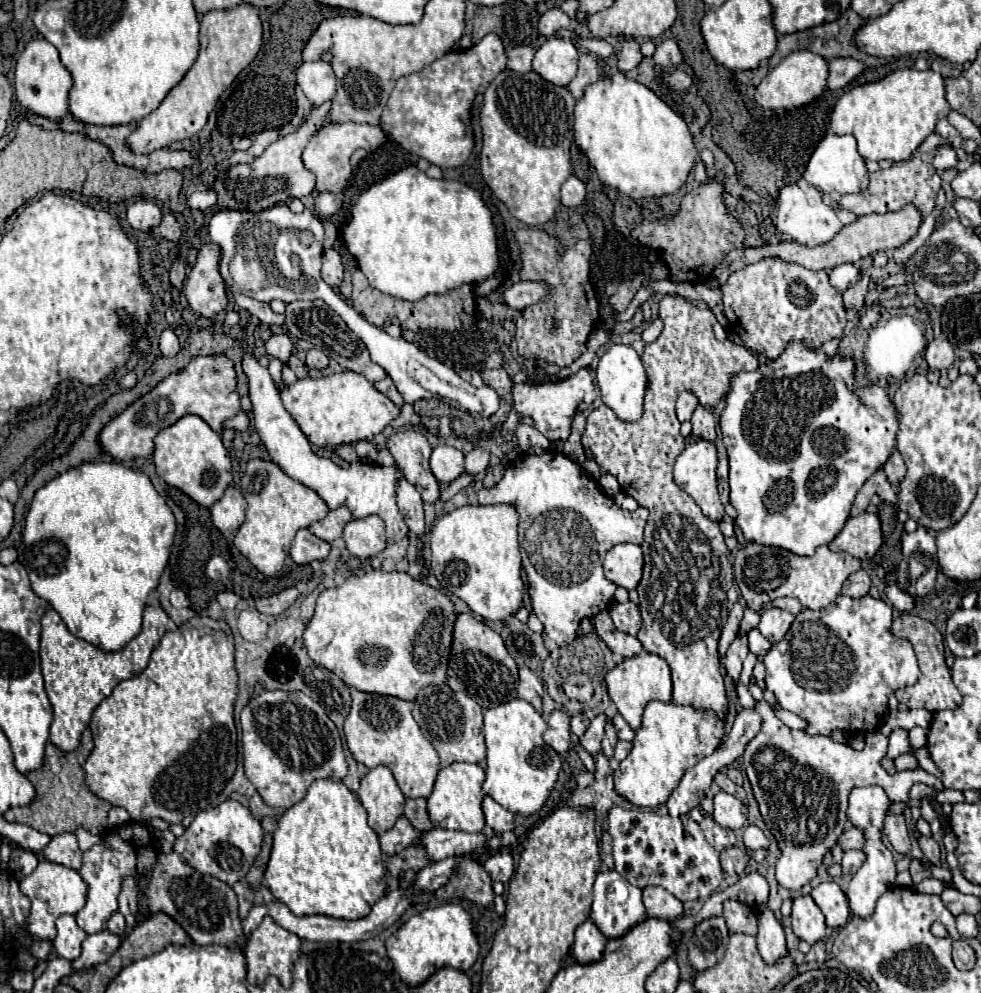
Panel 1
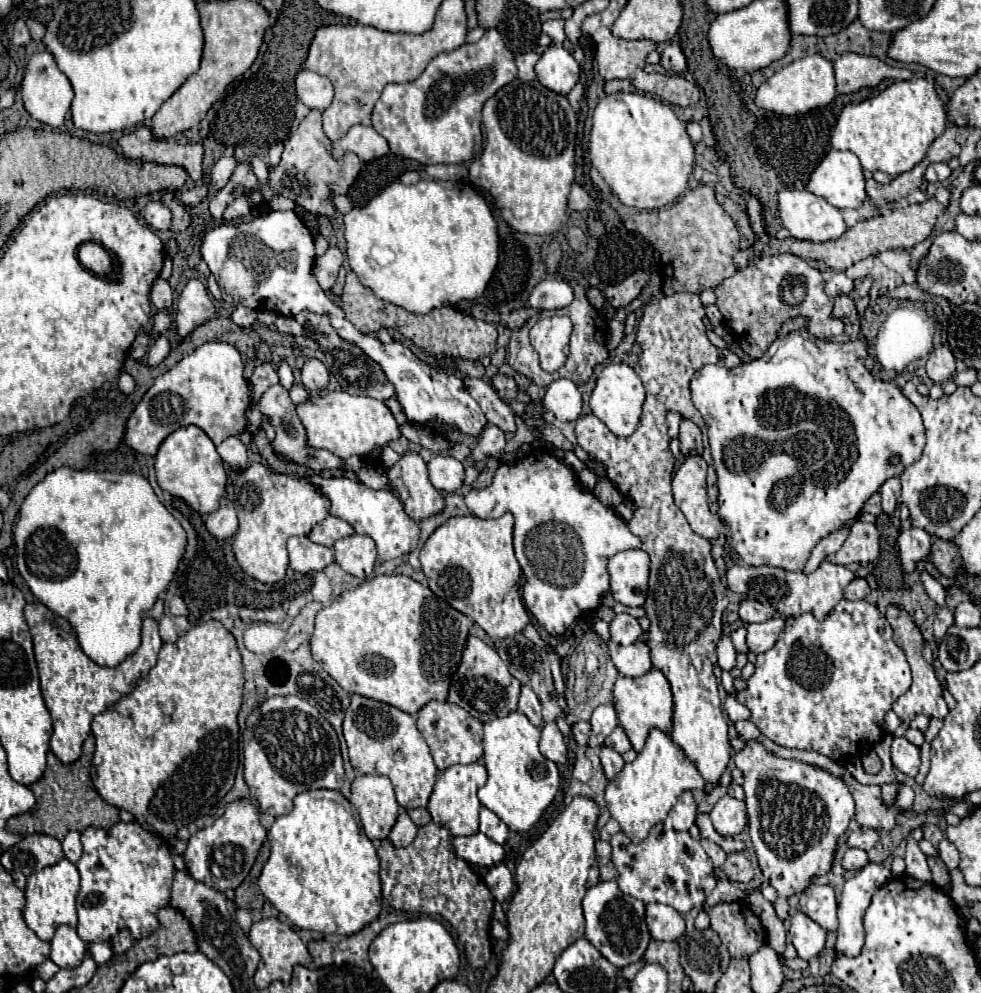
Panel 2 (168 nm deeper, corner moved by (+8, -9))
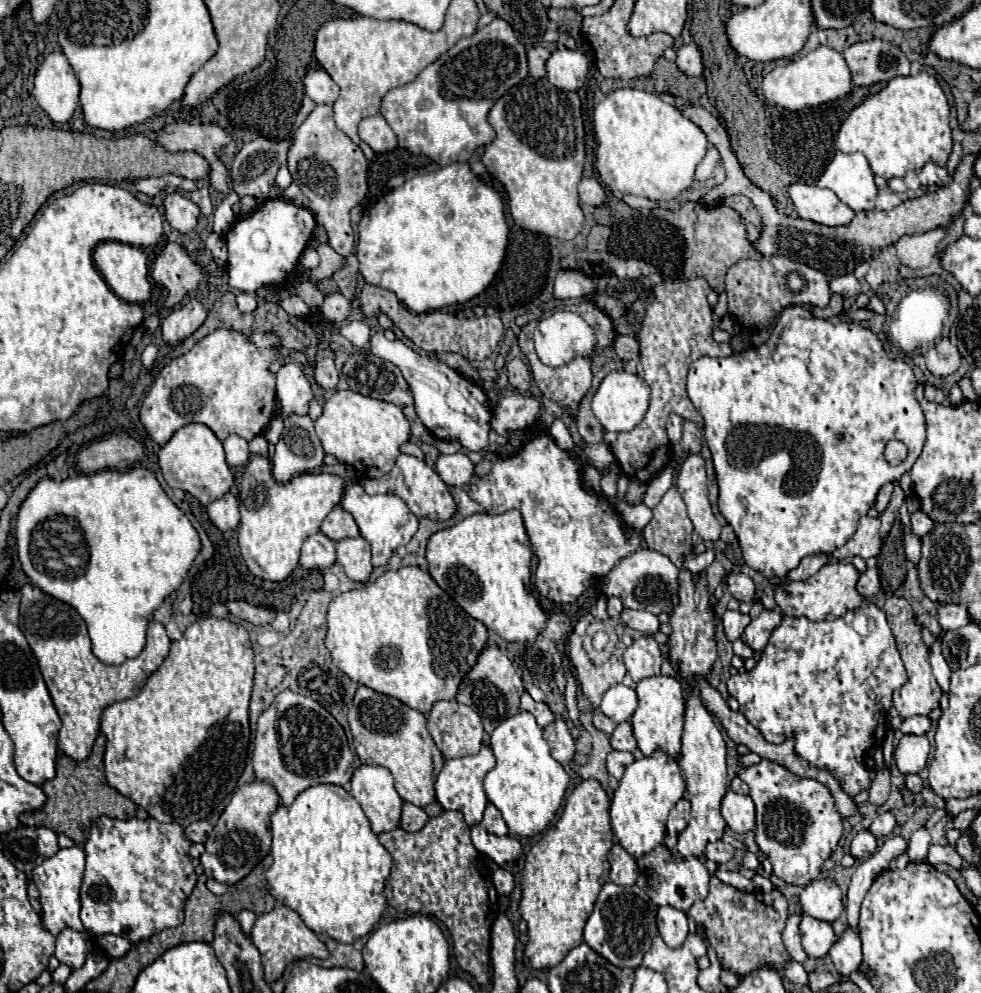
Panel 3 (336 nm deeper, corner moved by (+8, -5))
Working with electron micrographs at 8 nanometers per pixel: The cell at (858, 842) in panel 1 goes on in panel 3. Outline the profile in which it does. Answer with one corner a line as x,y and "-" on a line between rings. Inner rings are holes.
882,813
882,815
878,815
878,817
870,823
868,831
870,831
876,839
882,839
882,837
890,835
890,833
894,831
894,827
896,827
894,815
892,815
892,813

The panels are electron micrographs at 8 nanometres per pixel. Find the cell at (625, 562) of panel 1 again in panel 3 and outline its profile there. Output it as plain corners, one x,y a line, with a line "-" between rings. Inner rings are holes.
638,549
636,553
620,559
616,567
602,579
602,591
608,597
620,597
628,609
644,609
654,615
670,613
674,601
678,603
678,569
662,553
652,549

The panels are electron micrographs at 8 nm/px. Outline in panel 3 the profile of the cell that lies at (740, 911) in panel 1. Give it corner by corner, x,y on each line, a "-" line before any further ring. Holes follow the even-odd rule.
712,877
708,897
696,901
686,915
706,927
708,941
716,949
720,963
740,977
766,963
782,971
782,965
790,959
782,943
782,931
788,921
788,901
778,889
770,893
742,893
718,877

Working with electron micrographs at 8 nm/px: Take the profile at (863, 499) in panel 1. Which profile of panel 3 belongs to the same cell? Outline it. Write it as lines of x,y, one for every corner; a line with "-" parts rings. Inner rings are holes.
816,553
816,555
808,555
808,557
804,557
802,561
800,561
800,565
794,569
794,571
790,571
788,575
786,575
786,579
788,581
804,581
804,579
808,579
810,575
814,575
820,567
824,567
826,563
828,563
828,555
826,553

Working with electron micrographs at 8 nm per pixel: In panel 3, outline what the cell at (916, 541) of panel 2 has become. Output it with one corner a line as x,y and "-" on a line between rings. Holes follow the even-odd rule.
916,511
914,515
912,515
912,533
918,537
918,539
922,539
924,535
928,535
930,533
930,529
932,529
932,525
934,525
934,521
928,517
928,515
924,515
922,511

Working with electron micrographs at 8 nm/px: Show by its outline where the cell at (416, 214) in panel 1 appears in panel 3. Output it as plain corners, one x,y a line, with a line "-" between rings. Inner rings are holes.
452,163
434,173
416,175
402,187
386,193
358,223
356,257
366,283
392,291
414,313
466,303
480,295
502,265
508,245
508,225
502,197
472,175
468,163

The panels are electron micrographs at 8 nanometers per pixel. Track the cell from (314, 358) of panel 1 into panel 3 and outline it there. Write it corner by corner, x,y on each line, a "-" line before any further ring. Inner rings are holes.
324,357
314,367
314,379
324,389
334,389
338,385
338,371
330,357

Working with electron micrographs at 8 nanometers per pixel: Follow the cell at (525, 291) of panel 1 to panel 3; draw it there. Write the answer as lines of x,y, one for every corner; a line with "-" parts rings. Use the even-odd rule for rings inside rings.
562,269
554,281
554,297
556,299
580,299
594,291
594,279
586,277
576,269

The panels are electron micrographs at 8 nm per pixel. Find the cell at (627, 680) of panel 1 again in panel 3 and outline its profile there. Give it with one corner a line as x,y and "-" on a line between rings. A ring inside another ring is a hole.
672,675
646,677
634,685
638,695
638,707
632,715
632,729
638,741
638,749
648,757
654,749
664,749
668,755
678,757
680,753
680,735
684,725
684,689
680,681

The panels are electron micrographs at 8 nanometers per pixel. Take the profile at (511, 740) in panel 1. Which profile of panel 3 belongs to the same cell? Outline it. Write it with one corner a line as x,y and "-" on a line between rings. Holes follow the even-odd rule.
520,711
500,723
490,735
490,749
496,757
496,767
484,779
486,797
502,813
510,833
520,837
538,835
556,815
566,787
568,773
552,759
548,743
542,739
542,729
528,711

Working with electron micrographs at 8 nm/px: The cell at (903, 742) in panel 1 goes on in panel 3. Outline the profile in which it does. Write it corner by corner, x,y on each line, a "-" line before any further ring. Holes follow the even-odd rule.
902,735
894,751
894,759
896,759
900,773
904,775
920,773
928,761
928,753
930,753
930,743
926,737

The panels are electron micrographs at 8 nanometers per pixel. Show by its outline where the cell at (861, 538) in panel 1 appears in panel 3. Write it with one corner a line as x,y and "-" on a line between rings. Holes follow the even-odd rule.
862,517
858,521
856,533
838,549
832,551
834,559
848,559
848,557
876,557
882,547
882,537
880,537
880,519
878,517

